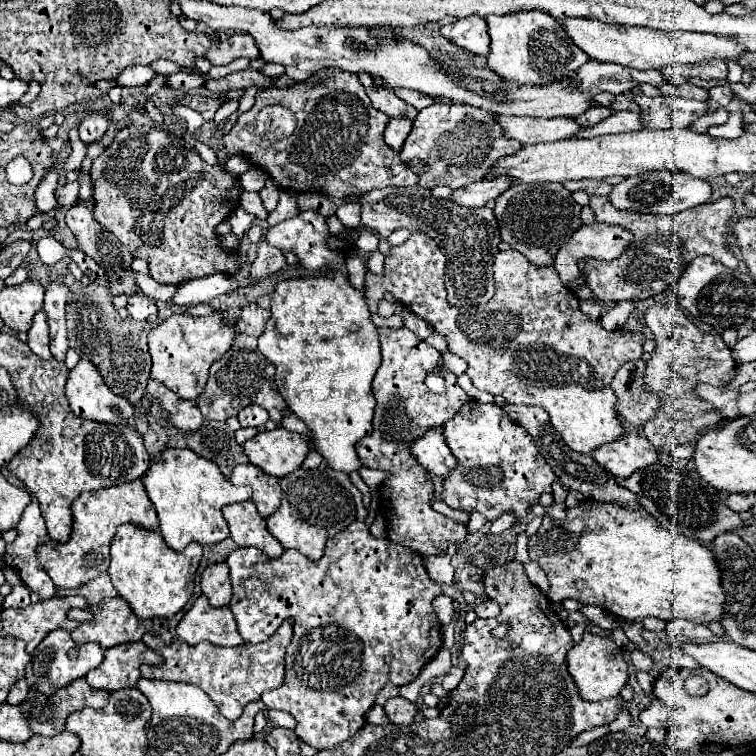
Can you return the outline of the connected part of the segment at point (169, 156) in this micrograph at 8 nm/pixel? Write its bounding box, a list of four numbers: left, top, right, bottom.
[91,127,247,285]

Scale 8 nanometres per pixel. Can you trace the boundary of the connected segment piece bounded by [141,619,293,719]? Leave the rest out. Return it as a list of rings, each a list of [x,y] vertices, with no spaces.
[[[285,619],[281,627],[265,643],[259,645],[243,643],[239,647],[227,649],[211,643],[199,643],[191,647],[183,641],[175,641],[173,645],[163,647],[161,657],[165,661],[161,665],[141,667],[141,677],[169,679],[169,681],[183,681],[183,683],[197,685],[215,701],[221,715],[225,715],[227,719],[237,719],[249,701],[259,699],[263,691],[277,689],[283,683],[283,659],[291,635],[293,635],[293,625]]]

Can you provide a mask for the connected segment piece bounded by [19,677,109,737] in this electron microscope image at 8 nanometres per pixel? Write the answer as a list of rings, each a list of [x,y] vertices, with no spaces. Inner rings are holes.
[[[81,677],[81,679],[71,681],[67,687],[57,689],[57,691],[51,693],[51,695],[45,695],[45,693],[39,693],[39,691],[31,689],[27,701],[21,703],[19,707],[21,707],[21,713],[25,715],[25,719],[27,719],[27,723],[29,723],[29,727],[31,727],[33,733],[43,735],[43,737],[55,737],[57,733],[61,733],[61,731],[65,729],[63,725],[65,725],[65,719],[67,719],[69,713],[79,711],[81,707],[101,709],[101,707],[105,707],[105,703],[107,703],[107,695],[109,695],[107,691],[99,691],[99,689],[89,687],[87,681]]]

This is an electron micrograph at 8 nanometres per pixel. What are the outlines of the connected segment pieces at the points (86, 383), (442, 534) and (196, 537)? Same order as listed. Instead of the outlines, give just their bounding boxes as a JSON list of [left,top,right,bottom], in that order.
[[65,359,133,423],[357,327,469,557],[143,447,251,551]]

